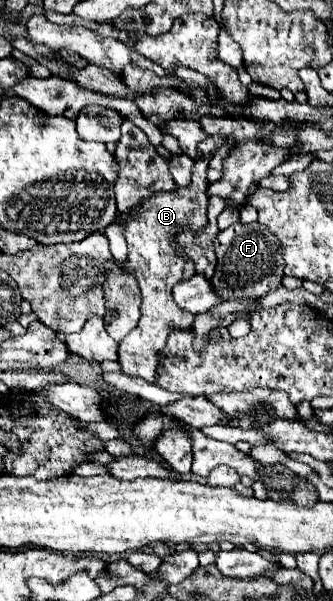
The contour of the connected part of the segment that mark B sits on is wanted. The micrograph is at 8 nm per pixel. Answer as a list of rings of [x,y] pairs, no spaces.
[[[216,133],[216,135],[208,135],[206,141],[198,143],[200,157],[194,159],[190,185],[176,187],[176,191],[170,191],[170,193],[158,193],[158,195],[146,197],[136,207],[132,207],[128,213],[118,215],[124,225],[124,237],[128,243],[128,259],[124,263],[124,269],[126,273],[136,277],[140,291],[142,291],[140,321],[118,345],[118,363],[122,365],[122,371],[126,375],[154,381],[156,367],[160,361],[160,351],[164,349],[166,337],[170,335],[170,331],[174,327],[182,327],[182,329],[192,327],[194,315],[174,305],[172,285],[196,273],[194,261],[188,255],[178,253],[172,247],[172,243],[178,241],[180,233],[186,233],[186,231],[198,233],[206,227],[206,207],[208,207],[206,169],[208,169],[212,151],[216,151],[224,141],[226,137],[222,133]]]

